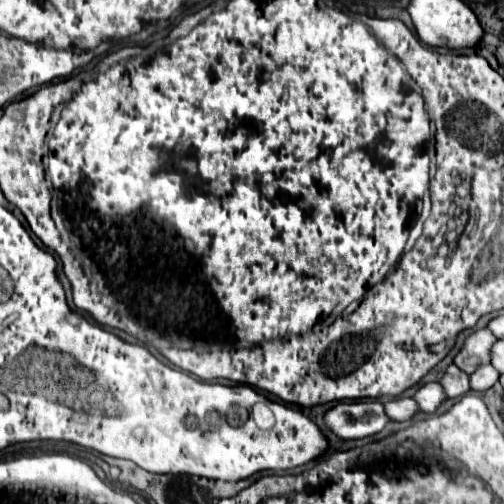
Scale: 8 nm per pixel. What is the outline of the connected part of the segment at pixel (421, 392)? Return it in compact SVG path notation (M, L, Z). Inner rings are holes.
M430 382L430 384L420 386L412 398L416 400L418 408L422 412L428 412L428 414L434 412L442 400L446 400L444 398L444 390L440 390L440 386L436 382Z

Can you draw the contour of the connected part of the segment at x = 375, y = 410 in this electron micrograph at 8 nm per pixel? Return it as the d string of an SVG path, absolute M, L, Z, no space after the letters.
M340 402L324 412L324 424L344 440L372 436L388 424L380 402Z

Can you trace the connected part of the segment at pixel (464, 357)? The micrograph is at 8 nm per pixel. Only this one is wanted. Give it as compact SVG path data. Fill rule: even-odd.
M476 330L472 332L462 348L458 350L456 358L454 358L454 364L466 372L466 374L472 374L472 370L476 370L480 364L488 364L490 362L490 348L492 348L492 342L496 342L496 336L490 332L490 330Z

